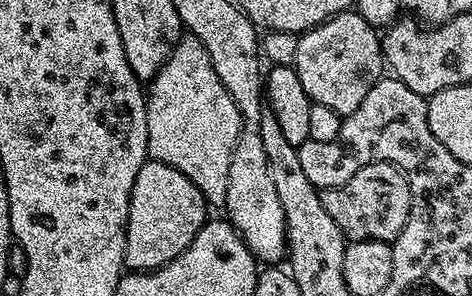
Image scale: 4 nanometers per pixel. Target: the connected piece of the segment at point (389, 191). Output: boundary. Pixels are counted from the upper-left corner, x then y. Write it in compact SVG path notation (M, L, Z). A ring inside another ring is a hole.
M370 163L358 169L345 184L334 188L326 188L319 192L320 204L339 229L348 243L358 241L382 241L383 243L395 244L396 239L404 234L406 221L412 215L412 194L408 178L404 176L400 168L393 163Z

